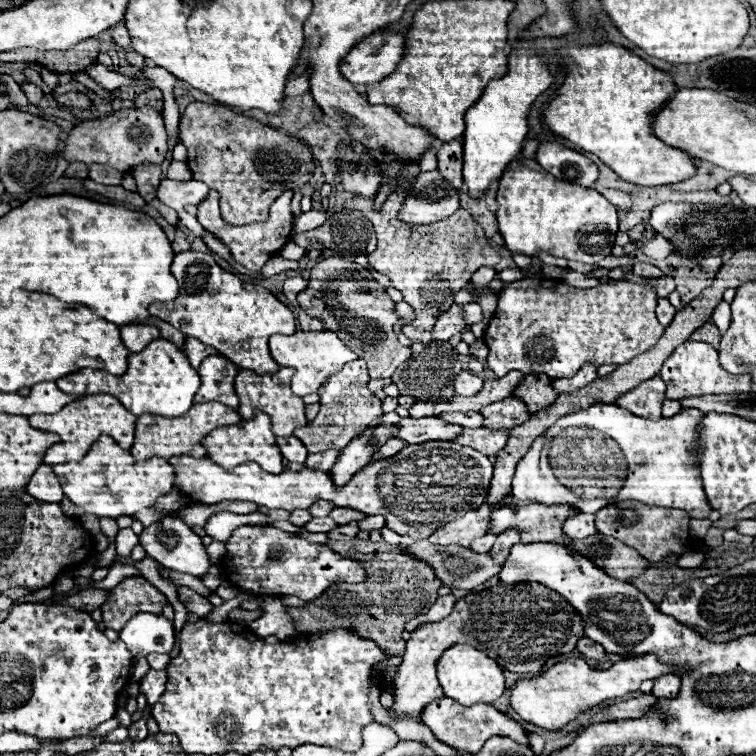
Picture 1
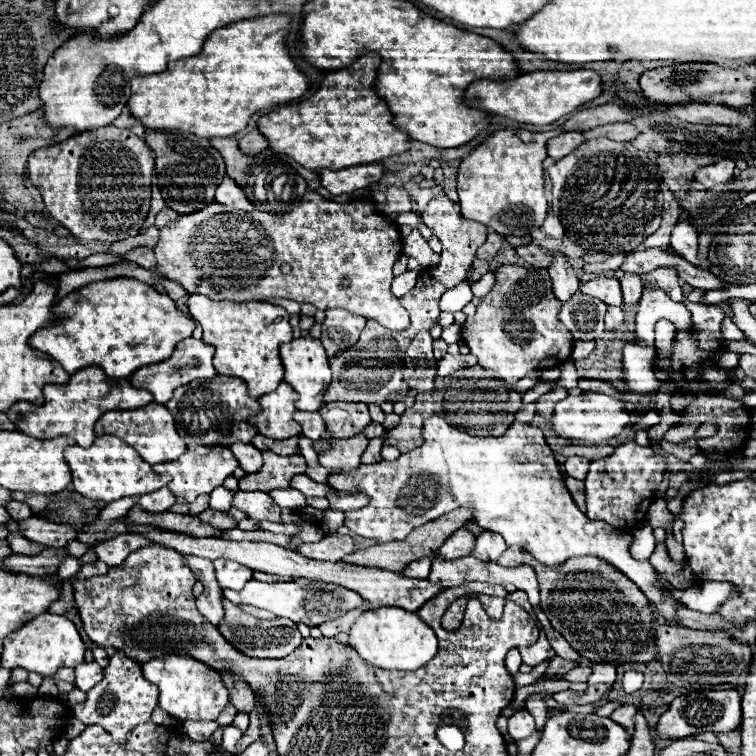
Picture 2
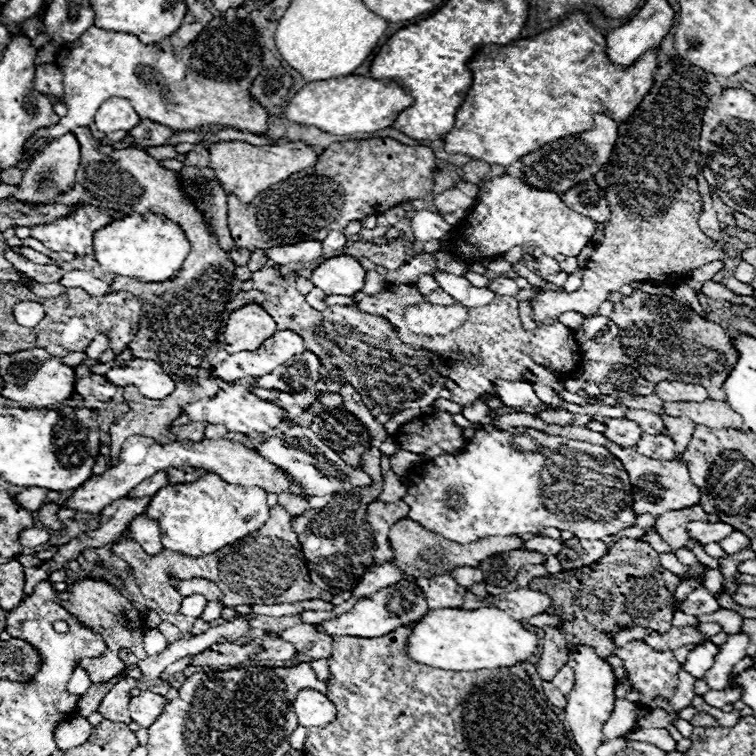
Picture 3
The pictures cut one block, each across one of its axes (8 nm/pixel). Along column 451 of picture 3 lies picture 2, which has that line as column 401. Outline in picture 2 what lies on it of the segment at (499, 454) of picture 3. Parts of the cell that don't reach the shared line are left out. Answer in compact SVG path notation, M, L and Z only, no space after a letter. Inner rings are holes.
M434 416L424 422L424 444L420 448L414 448L402 454L394 462L382 460L376 464L360 464L352 472L332 474L328 476L328 484L336 490L344 490L352 494L364 492L370 496L368 506L356 512L346 512L346 520L344 520L344 526L348 526L352 532L356 532L362 538L370 538L378 542L404 540L412 532L412 528L422 526L430 520L436 520L456 508L468 508L480 526L484 526L490 532L502 534L508 546L524 548L538 562L546 566L558 566L576 556L598 556L606 560L608 564L616 566L616 570L620 570L626 578L630 578L646 594L650 602L656 604L658 614L668 624L678 626L676 612L684 604L680 604L672 596L672 590L660 588L660 574L650 566L648 560L634 560L630 556L630 544L634 540L634 534L630 530L612 528L600 520L590 520L586 518L584 512L580 512L580 508L574 504L564 484L554 452L548 448L542 436L542 430L536 426L514 422L504 436L470 436L446 424L442 418Z

